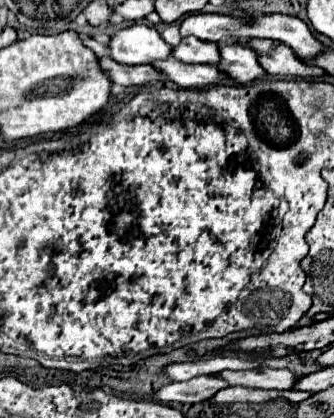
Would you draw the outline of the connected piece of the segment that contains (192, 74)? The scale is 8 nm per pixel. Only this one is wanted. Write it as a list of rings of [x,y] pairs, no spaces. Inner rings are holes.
[[[167,58],[163,62],[151,62],[157,70],[161,70],[169,80],[179,84],[181,88],[207,88],[219,82],[227,80],[227,74],[223,74],[217,66],[207,64],[185,64],[177,62],[177,58]]]

